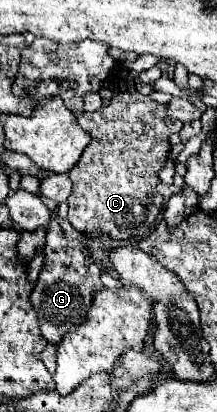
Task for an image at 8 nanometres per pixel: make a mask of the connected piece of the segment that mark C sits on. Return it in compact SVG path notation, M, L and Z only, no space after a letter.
M126 91L116 93L114 99L100 111L82 113L78 117L78 123L86 133L90 133L92 141L84 149L78 165L68 171L72 179L72 195L68 197L68 221L74 225L74 229L82 233L102 233L118 241L140 241L154 231L154 225L158 225L158 215L164 205L164 199L156 189L156 185L160 183L158 173L168 161L168 137L174 129L182 127L182 121L168 119L166 105L154 103L148 95L142 95L138 91Z

